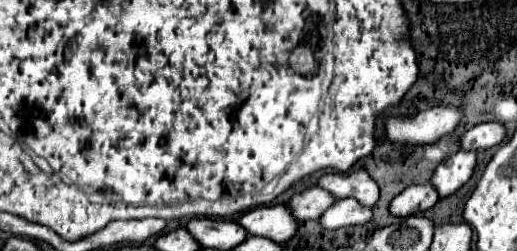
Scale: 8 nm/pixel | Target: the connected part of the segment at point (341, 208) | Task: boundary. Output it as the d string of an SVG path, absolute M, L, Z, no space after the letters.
M339 199L327 213L321 217L323 229L339 229L351 225L365 225L373 217L373 209L361 205L355 199Z

